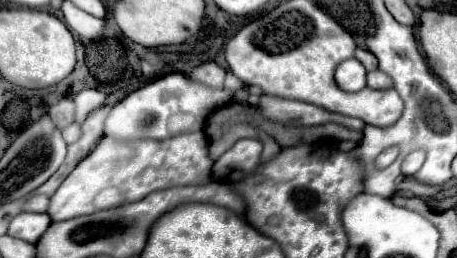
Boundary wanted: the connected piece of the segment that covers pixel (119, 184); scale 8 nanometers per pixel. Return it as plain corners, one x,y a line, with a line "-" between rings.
203,132
179,134
165,142
119,142
115,138
101,138
95,150
77,164
77,168
51,196
47,212
53,222
59,222
137,202
155,190
187,184
207,184
211,182
211,166
213,162
207,156
207,138

